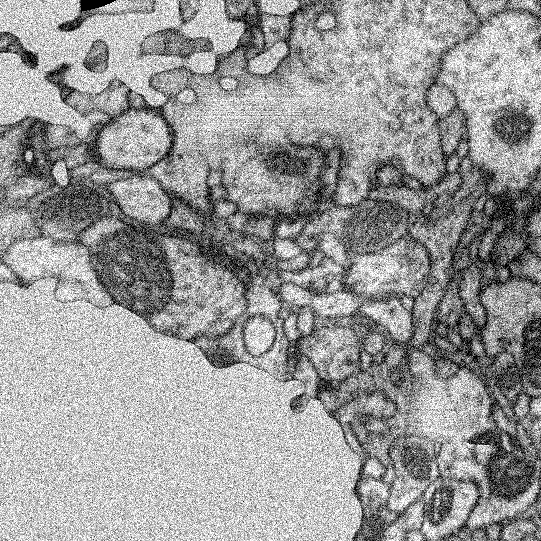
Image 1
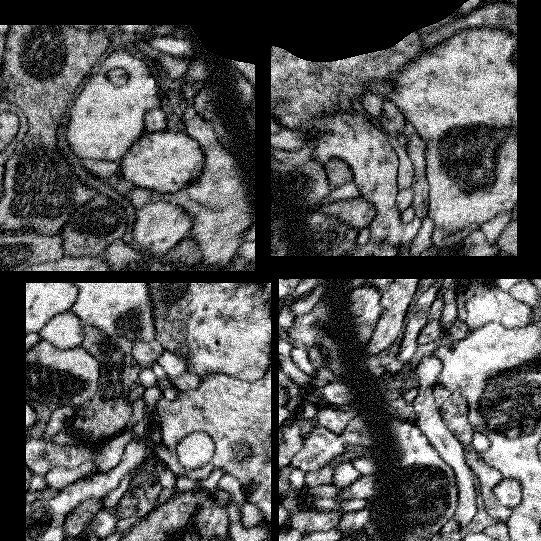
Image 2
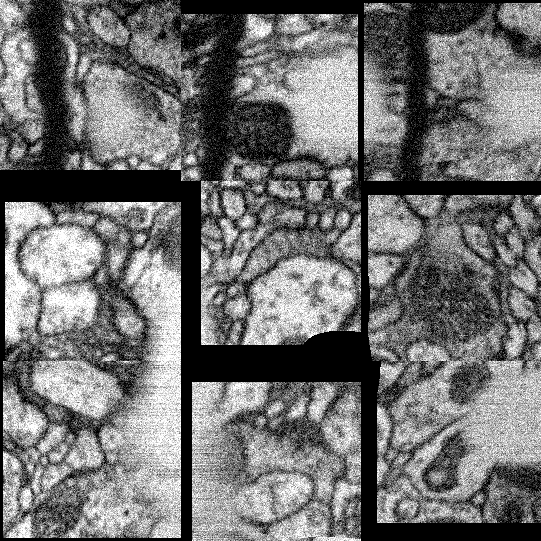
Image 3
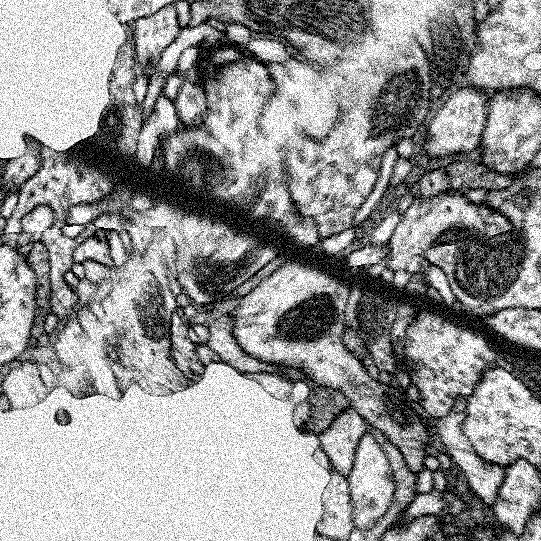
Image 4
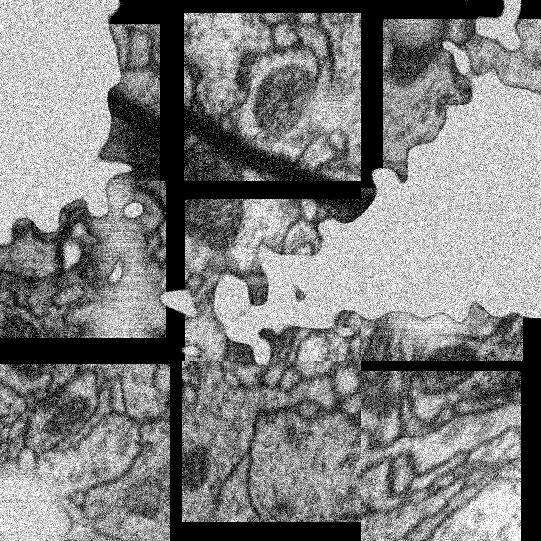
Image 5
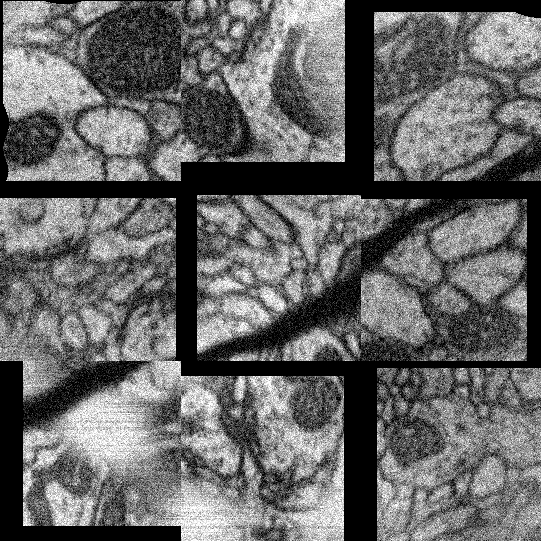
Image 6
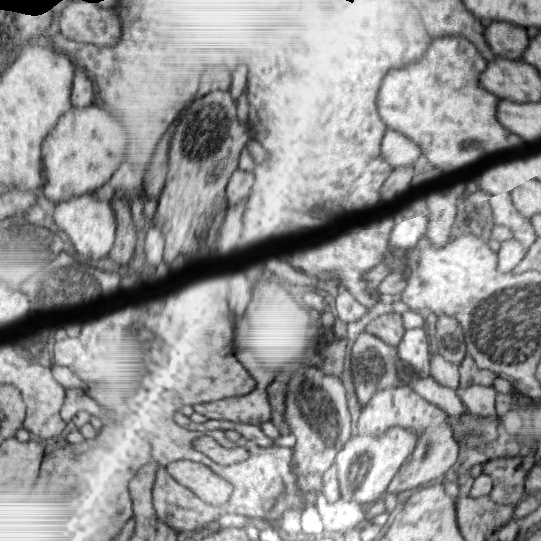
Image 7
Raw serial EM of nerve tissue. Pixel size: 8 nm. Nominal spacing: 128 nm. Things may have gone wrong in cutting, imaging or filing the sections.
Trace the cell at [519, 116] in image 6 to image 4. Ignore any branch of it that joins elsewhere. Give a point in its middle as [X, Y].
[519, 496]

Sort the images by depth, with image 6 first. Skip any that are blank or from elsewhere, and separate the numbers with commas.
6, 3, 4, 5, 7, 1, 2

